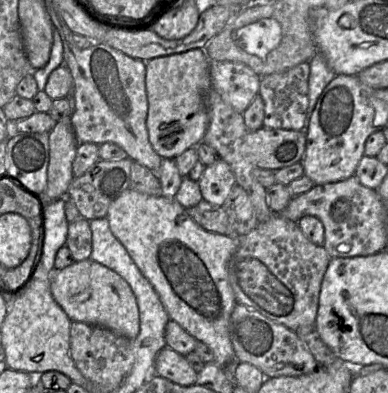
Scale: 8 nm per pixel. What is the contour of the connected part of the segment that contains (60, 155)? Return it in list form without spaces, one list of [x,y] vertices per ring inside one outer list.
[[[70,116],[57,121],[49,133],[49,165],[47,171],[47,186],[43,193],[44,205],[46,201],[53,201],[59,198],[66,198],[71,182],[74,179],[72,164],[76,156],[78,140],[74,134]]]

